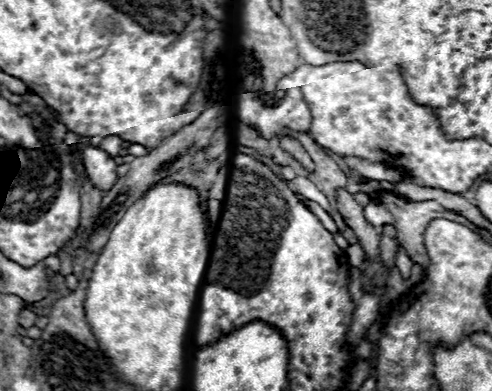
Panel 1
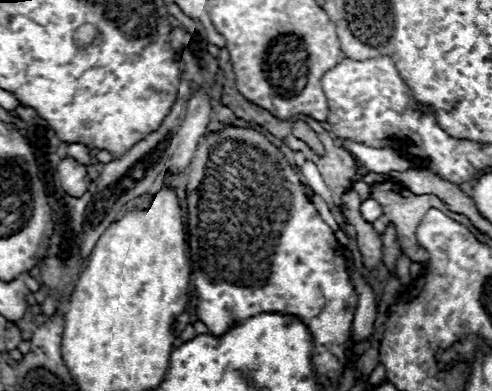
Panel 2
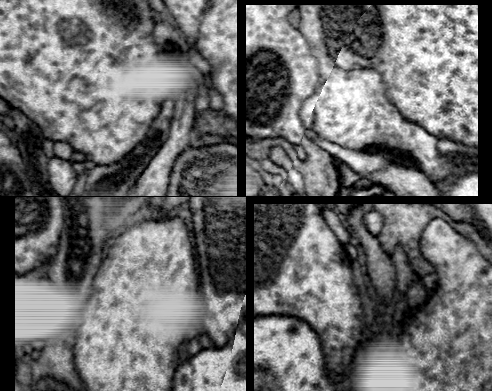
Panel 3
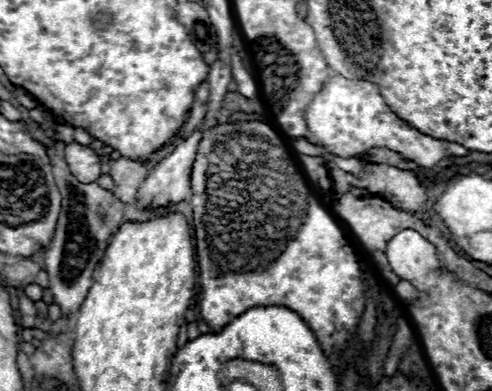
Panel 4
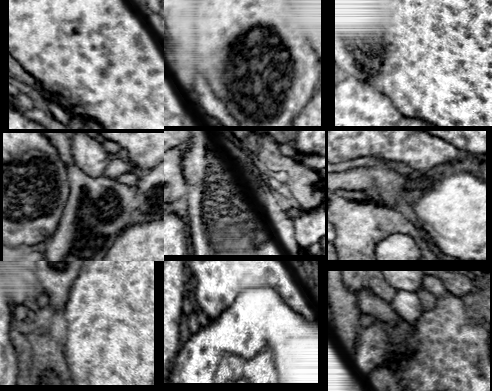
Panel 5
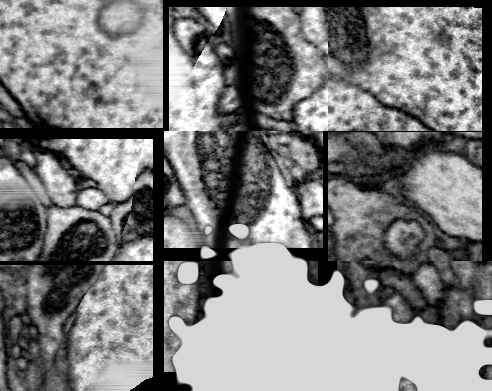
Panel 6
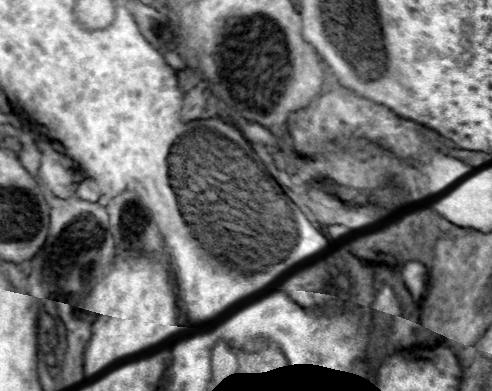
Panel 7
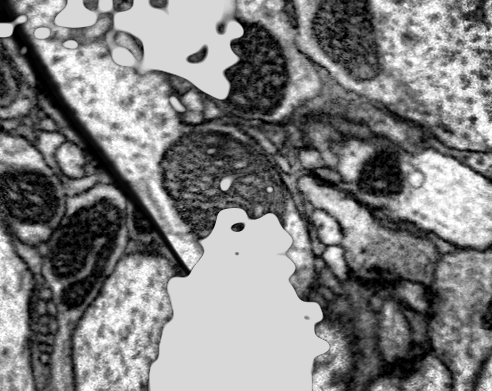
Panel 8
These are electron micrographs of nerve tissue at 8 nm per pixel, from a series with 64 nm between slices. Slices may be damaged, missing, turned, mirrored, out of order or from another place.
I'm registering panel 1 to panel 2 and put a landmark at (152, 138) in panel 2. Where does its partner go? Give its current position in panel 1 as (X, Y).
(183, 137)

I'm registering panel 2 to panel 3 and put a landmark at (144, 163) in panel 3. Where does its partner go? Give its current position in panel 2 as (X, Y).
(157, 163)

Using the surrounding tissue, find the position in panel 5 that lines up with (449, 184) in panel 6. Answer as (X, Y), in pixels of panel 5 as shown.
(450, 202)

